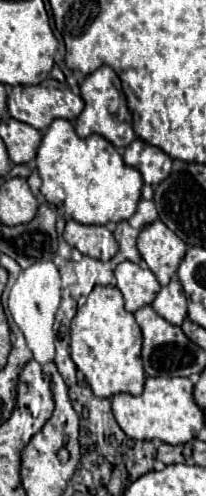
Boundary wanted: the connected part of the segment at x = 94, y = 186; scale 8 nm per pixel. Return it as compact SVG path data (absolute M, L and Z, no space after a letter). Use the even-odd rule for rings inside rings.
M54 119L50 123L38 147L36 163L42 179L40 193L48 203L54 203L66 217L78 223L106 225L108 221L126 221L138 207L144 185L142 175L130 169L116 147L102 135L80 139L68 119Z

